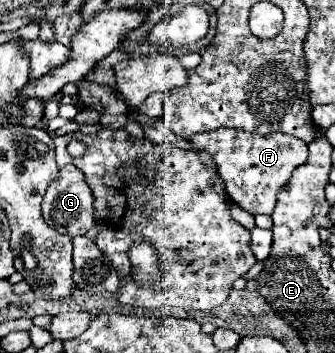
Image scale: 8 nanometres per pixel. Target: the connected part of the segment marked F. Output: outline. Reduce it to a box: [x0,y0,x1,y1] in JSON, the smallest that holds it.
[191,129,307,215]

